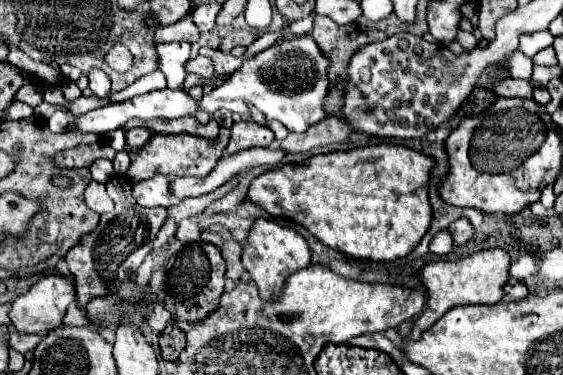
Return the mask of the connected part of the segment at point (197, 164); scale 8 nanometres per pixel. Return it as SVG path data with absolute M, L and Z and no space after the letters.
M220 127L218 140L206 140L200 136L190 136L190 134L156 134L150 144L142 146L138 154L132 154L132 164L126 172L126 178L132 183L140 180L152 178L156 174L172 174L172 176L198 176L204 178L208 176L218 160L222 158L222 152L226 150L229 142L230 129Z

